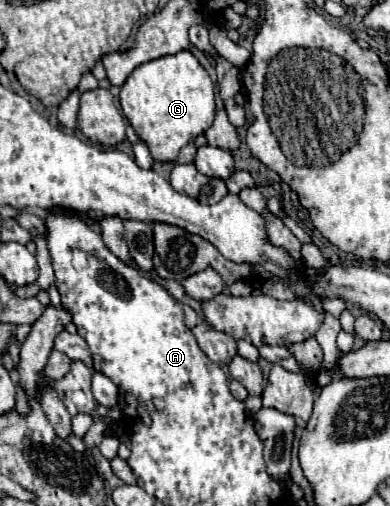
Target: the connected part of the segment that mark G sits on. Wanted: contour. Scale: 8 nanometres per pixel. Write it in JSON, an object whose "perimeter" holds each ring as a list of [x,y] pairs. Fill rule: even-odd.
{"perimeter":[[[184,50],[174,56],[164,56],[146,64],[140,64],[124,82],[120,90],[120,104],[124,116],[130,120],[132,128],[136,130],[138,138],[146,142],[150,148],[150,154],[156,162],[176,162],[180,150],[194,142],[196,136],[204,134],[206,128],[210,128],[216,114],[215,84],[210,80],[208,72],[198,64],[198,60],[192,56],[192,52]]]}

